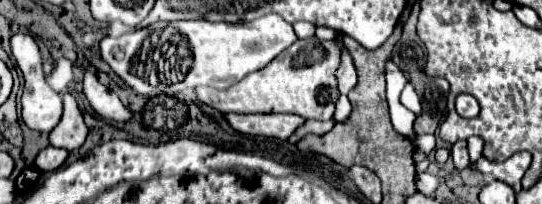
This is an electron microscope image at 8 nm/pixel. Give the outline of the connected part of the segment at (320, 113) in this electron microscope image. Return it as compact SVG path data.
M317 37L299 39L285 49L273 63L261 71L251 73L233 87L219 91L213 87L197 87L197 95L205 105L223 113L297 113L305 119L331 119L339 99L335 69L339 51L333 41L319 41Z

